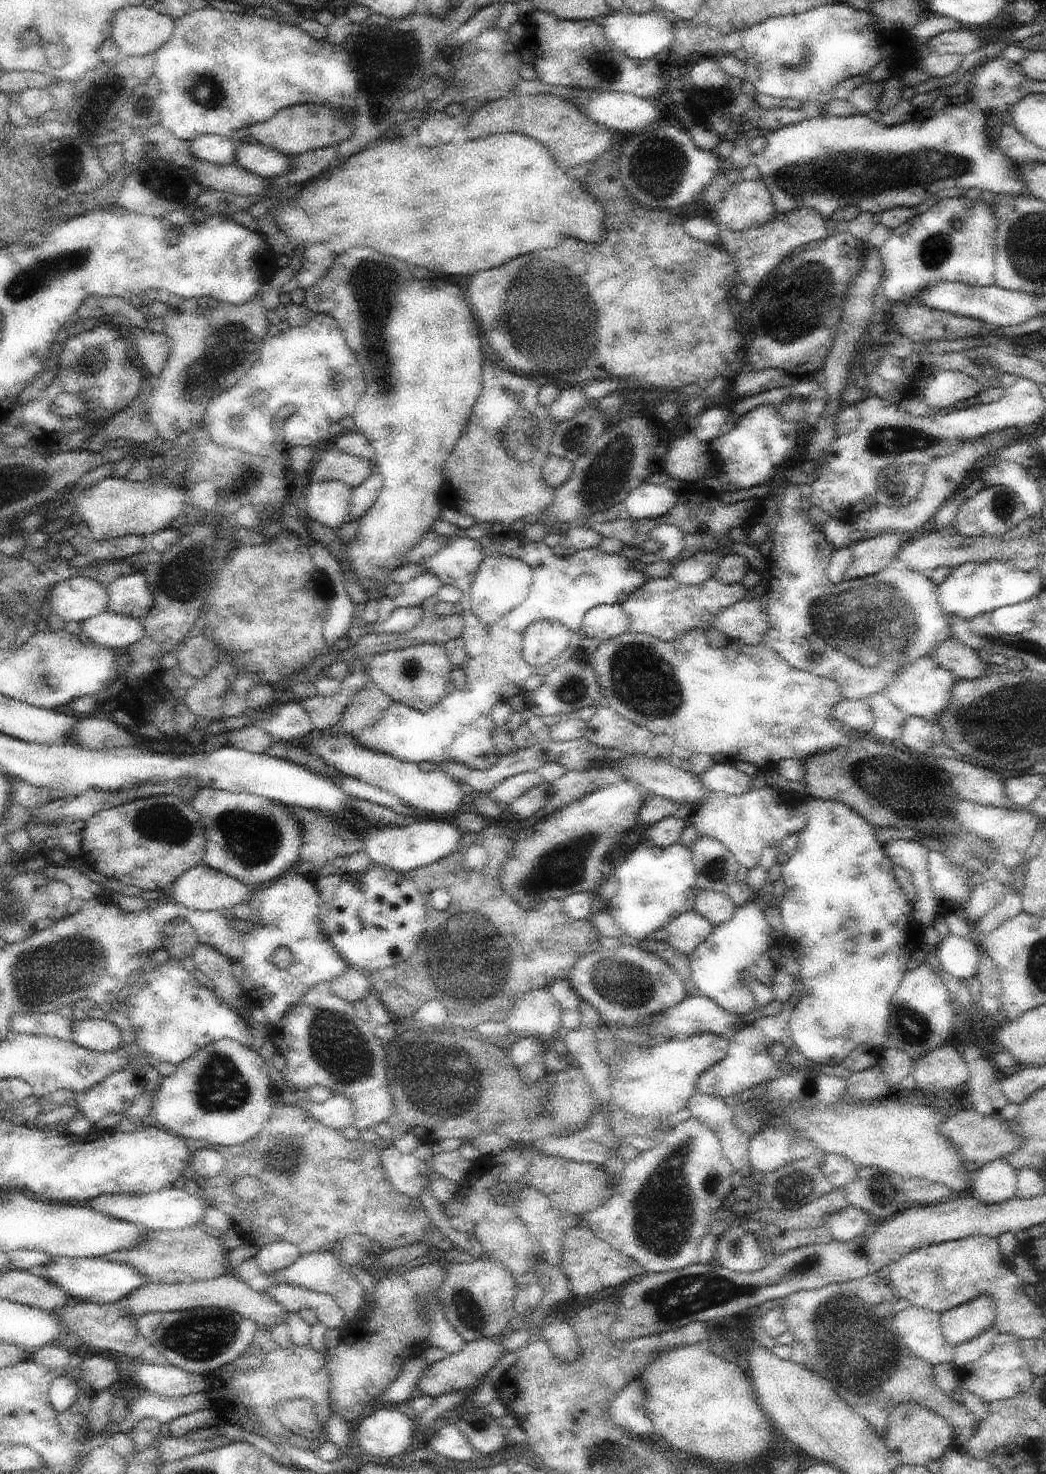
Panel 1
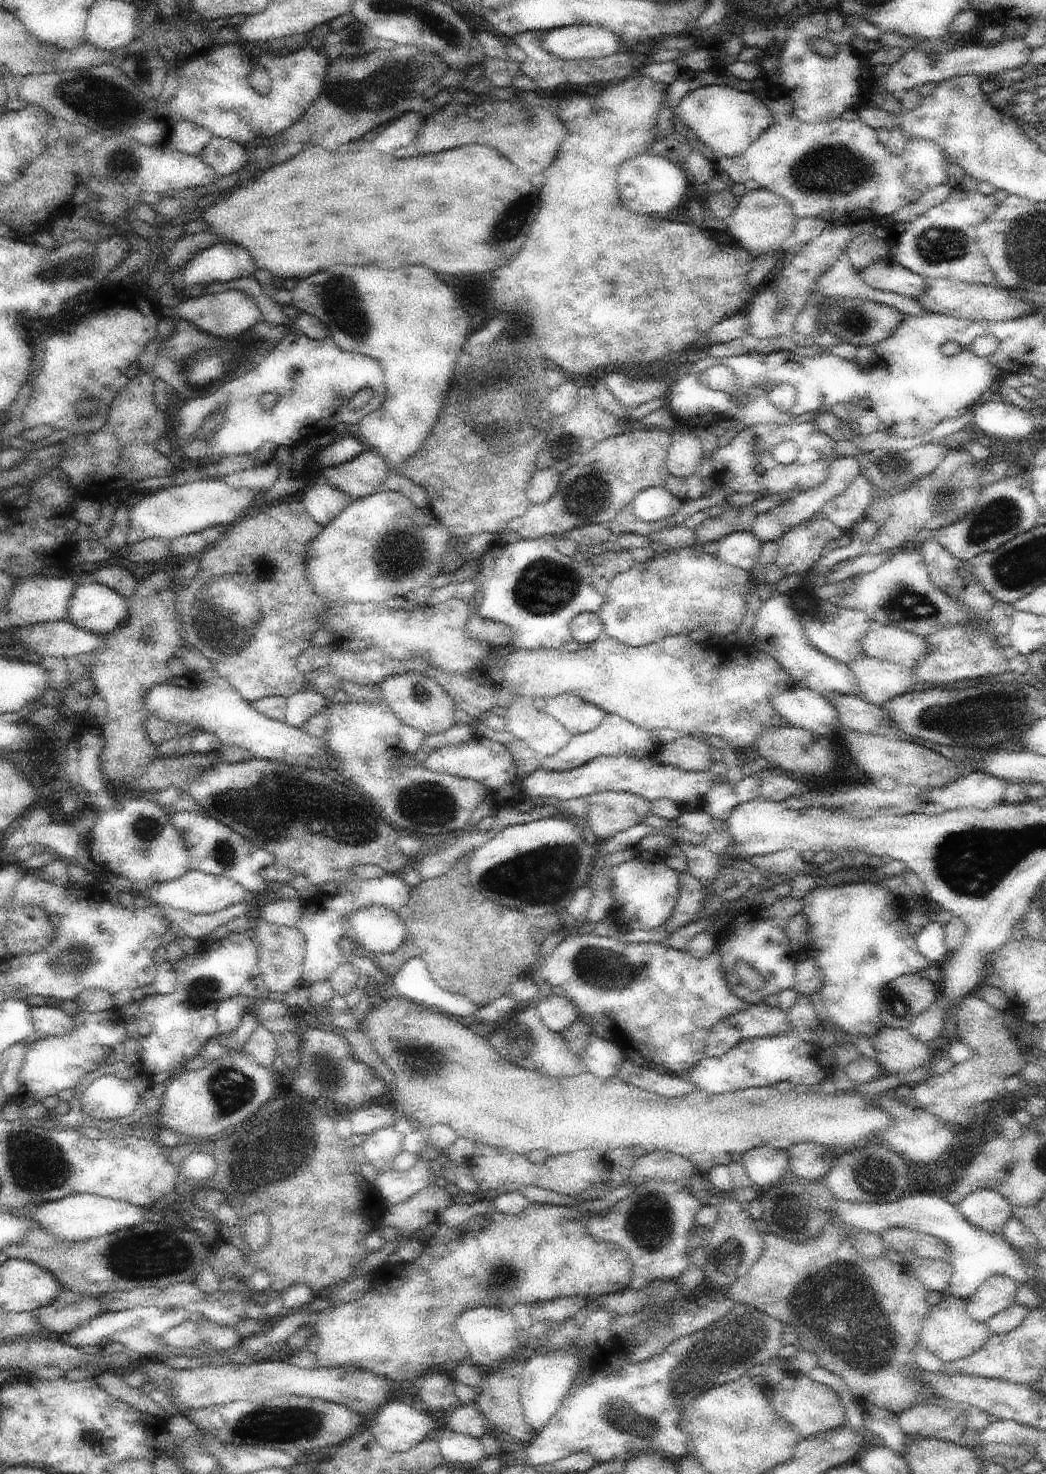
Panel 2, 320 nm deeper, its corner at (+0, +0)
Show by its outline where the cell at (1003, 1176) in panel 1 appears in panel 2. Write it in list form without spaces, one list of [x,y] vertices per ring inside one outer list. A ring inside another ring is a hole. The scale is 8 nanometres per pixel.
[[[979,1188],[957,1207],[974,1228],[993,1235],[1002,1235],[1012,1217],[1011,1204],[992,1189]]]

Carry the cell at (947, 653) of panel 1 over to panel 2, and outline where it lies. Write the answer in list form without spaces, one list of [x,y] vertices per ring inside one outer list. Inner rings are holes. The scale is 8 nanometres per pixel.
[[[876,621],[862,637],[860,646],[866,657],[900,663],[905,667],[918,664],[929,651],[924,637]]]

